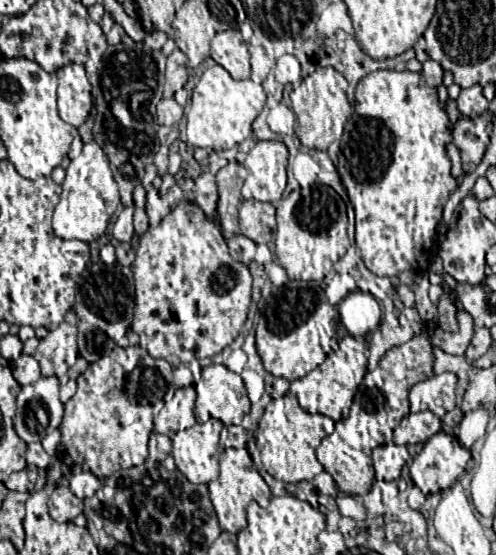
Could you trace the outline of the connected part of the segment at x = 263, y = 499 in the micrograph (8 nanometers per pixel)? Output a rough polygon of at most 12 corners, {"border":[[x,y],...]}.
{"border":[[224,449],[208,489],[220,527],[246,527],[246,507],[272,497],[246,449]]}

